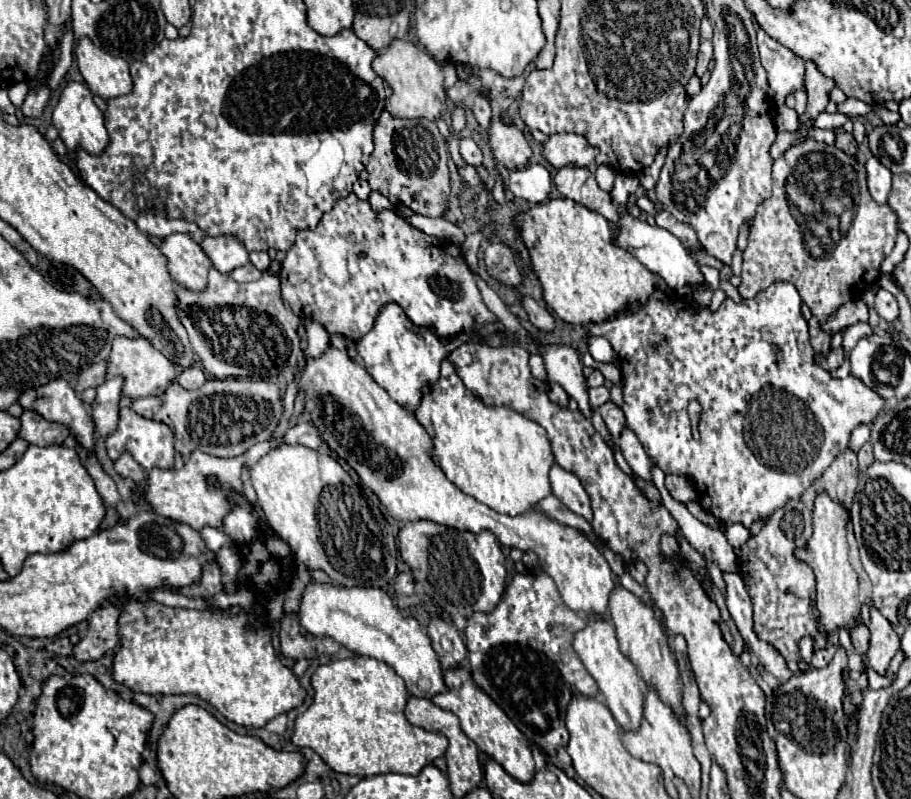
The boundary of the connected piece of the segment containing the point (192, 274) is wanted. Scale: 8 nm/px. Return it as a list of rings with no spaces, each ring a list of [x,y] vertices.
[[[173,233],[165,237],[161,253],[169,259],[169,273],[181,287],[187,287],[189,291],[203,291],[207,287],[211,261],[189,233]]]

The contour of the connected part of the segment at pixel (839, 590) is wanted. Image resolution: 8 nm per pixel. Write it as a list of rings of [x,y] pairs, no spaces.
[[[825,491],[815,495],[813,505],[813,535],[799,547],[797,557],[805,561],[817,577],[817,599],[815,609],[819,611],[819,627],[823,633],[831,635],[835,629],[847,629],[855,651],[865,657],[869,647],[869,629],[861,621],[859,603],[859,579],[849,563],[849,543],[847,543],[847,511],[841,503],[833,501]]]

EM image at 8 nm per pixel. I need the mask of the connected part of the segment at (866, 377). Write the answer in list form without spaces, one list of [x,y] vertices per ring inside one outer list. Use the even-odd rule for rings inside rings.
[[[871,335],[871,337],[859,339],[857,345],[849,353],[851,375],[861,379],[871,389],[877,387],[877,381],[875,381],[875,375],[873,375],[873,361],[875,361],[875,355],[885,345],[893,345],[893,339],[891,337],[883,337],[883,335]]]

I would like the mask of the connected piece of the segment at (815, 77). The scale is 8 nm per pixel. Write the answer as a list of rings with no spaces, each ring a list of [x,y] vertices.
[[[811,61],[805,62],[805,89],[809,95],[805,115],[801,117],[801,123],[805,127],[811,125],[811,121],[817,117],[817,113],[825,111],[825,105],[829,101],[829,91],[835,87],[835,83],[827,77],[823,77],[817,67]]]

